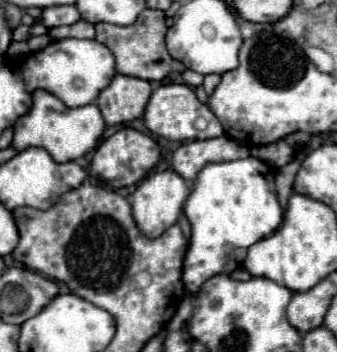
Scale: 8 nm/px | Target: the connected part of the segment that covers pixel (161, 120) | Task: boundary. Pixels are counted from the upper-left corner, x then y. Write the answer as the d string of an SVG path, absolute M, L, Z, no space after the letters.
M176 83L162 85L152 93L144 113L144 123L154 135L170 141L194 141L194 139L210 139L210 137L224 135L224 129L218 123L216 115L208 109L208 105L198 101L194 89Z

